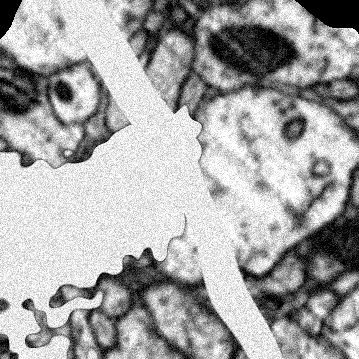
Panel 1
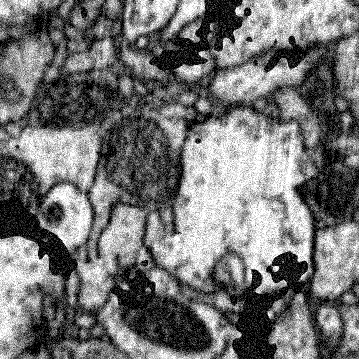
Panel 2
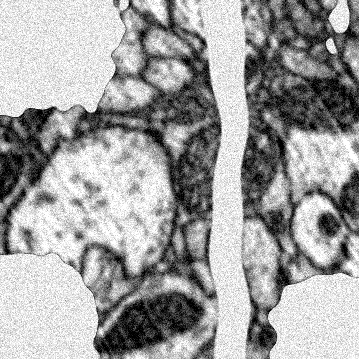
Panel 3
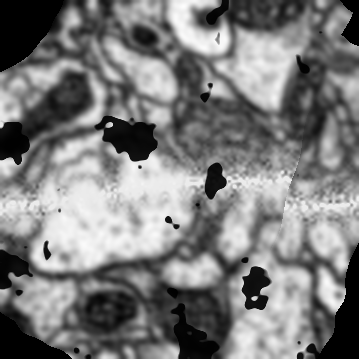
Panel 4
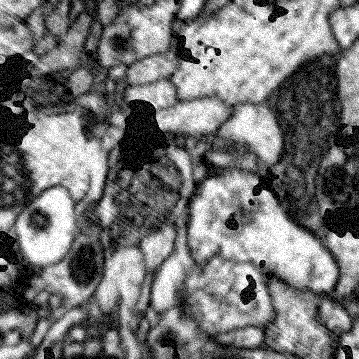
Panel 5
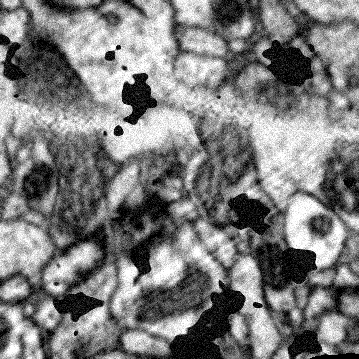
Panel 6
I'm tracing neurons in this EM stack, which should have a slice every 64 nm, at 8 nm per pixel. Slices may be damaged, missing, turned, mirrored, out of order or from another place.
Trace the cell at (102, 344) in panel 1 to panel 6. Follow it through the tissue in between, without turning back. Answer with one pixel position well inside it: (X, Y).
(198, 41)

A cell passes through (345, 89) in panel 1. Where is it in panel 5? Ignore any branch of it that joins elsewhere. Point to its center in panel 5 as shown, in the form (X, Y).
(252, 337)

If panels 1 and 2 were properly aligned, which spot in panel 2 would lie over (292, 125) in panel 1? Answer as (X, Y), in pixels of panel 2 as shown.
(231, 271)

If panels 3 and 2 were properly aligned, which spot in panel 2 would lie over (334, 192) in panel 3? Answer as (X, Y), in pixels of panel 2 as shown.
(51, 188)

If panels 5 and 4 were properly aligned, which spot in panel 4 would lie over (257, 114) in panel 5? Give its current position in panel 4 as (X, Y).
(213, 271)

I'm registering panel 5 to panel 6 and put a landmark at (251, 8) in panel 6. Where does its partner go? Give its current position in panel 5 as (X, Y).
(91, 39)

